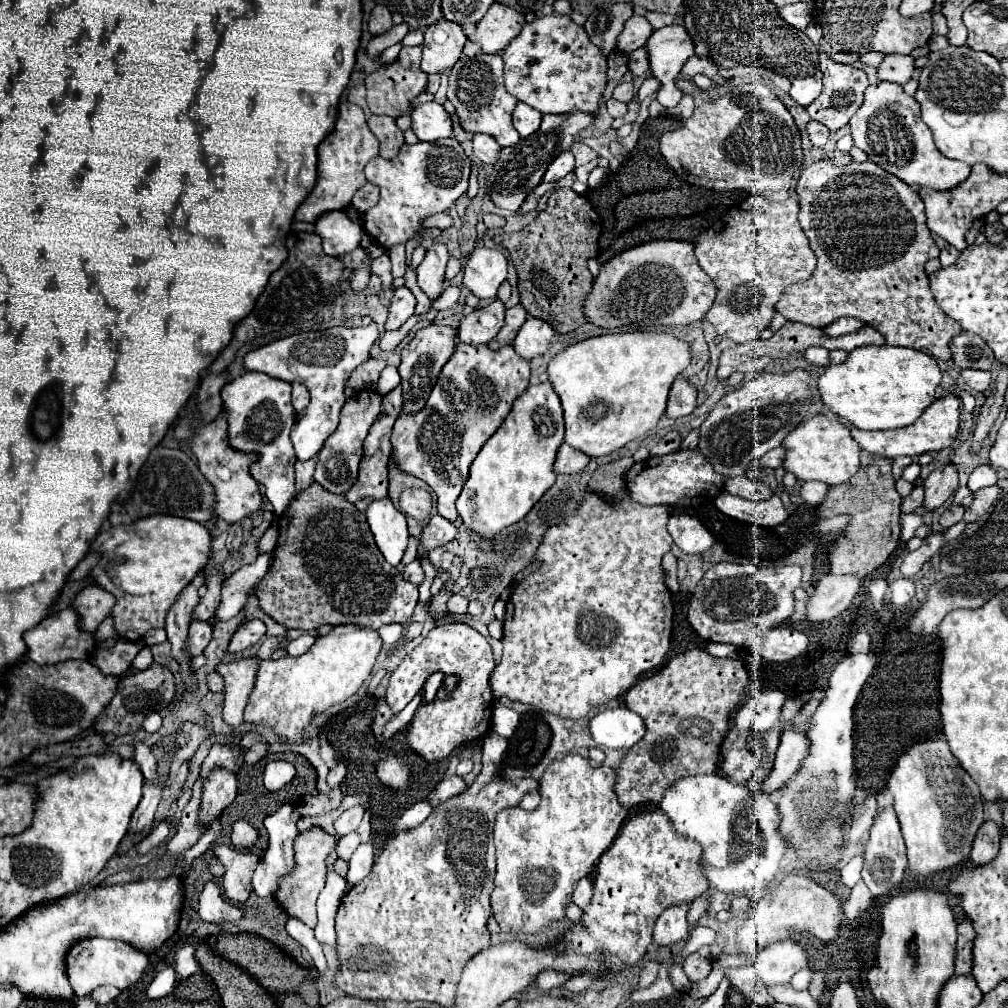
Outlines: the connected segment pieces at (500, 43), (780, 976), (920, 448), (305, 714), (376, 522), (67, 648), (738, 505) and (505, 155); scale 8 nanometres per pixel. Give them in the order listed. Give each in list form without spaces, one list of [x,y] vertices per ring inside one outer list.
[[[493,3],[471,35],[471,41],[479,43],[483,53],[499,53],[519,35],[523,25],[525,17],[521,13],[503,3]]]
[[[791,939],[773,943],[761,953],[763,969],[769,973],[769,979],[783,985],[789,983],[791,977],[807,967],[807,955],[805,951]]]
[[[949,393],[941,399],[937,399],[931,407],[927,407],[927,411],[911,427],[891,429],[891,431],[861,431],[861,429],[851,427],[851,435],[859,443],[861,449],[865,449],[873,455],[895,459],[899,455],[917,457],[921,453],[941,451],[945,447],[951,447],[957,437],[957,429],[959,429],[959,397]]]
[[[335,625],[327,635],[321,635],[315,639],[313,647],[303,653],[301,657],[281,657],[277,661],[261,661],[259,663],[259,675],[257,675],[257,683],[251,691],[251,699],[243,711],[243,717],[247,723],[265,723],[271,725],[273,729],[279,731],[279,735],[283,735],[287,741],[301,741],[301,733],[305,729],[305,725],[309,725],[311,717],[317,713],[323,713],[325,709],[329,709],[331,705],[345,701],[347,697],[351,697],[353,693],[357,693],[357,689],[365,683],[365,679],[369,677],[375,659],[381,651],[381,637],[375,629],[369,627],[359,627],[359,625]]]
[[[391,499],[373,501],[365,511],[367,523],[375,537],[379,551],[383,553],[385,561],[393,567],[401,563],[401,557],[407,549],[407,521],[401,511],[397,511]]]
[[[71,607],[45,617],[37,627],[33,627],[23,635],[23,641],[27,645],[25,657],[39,665],[59,663],[67,659],[89,659],[91,651],[95,649],[95,637],[91,633],[79,631],[79,617]]]
[[[723,491],[715,499],[715,507],[727,517],[747,521],[753,525],[763,525],[763,527],[781,525],[789,517],[781,499],[775,495],[765,501],[751,501],[751,499],[729,495],[727,491]]]
[[[571,113],[571,115],[543,115],[539,131],[529,135],[527,139],[521,139],[515,147],[507,147],[501,151],[499,161],[493,165],[493,173],[487,177],[487,195],[489,199],[499,207],[507,211],[517,211],[525,197],[541,183],[547,167],[557,157],[557,153],[567,151],[579,131],[589,127],[593,123],[591,115],[583,113]]]

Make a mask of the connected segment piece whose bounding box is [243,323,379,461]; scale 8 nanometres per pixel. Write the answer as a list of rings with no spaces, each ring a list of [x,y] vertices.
[[[371,323],[369,327],[331,327],[325,331],[309,331],[289,335],[285,339],[267,343],[255,351],[249,351],[243,357],[245,371],[257,371],[271,377],[277,377],[287,383],[301,383],[311,393],[309,407],[299,413],[297,423],[291,431],[291,443],[295,447],[295,455],[299,461],[309,461],[319,453],[325,439],[335,431],[339,423],[341,407],[345,405],[345,383],[351,371],[369,359],[369,349],[379,337],[377,327]]]

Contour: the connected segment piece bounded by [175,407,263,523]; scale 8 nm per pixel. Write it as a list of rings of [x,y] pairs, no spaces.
[[[193,407],[189,417],[183,419],[175,427],[175,437],[177,439],[187,439],[189,433],[191,433],[191,449],[193,449],[193,453],[197,457],[199,471],[203,471],[205,479],[215,489],[213,513],[217,517],[225,519],[227,523],[239,523],[243,517],[249,517],[249,515],[257,513],[261,509],[263,501],[261,501],[261,495],[259,495],[259,485],[249,475],[249,465],[255,461],[255,455],[245,455],[245,453],[239,453],[239,451],[229,447],[225,415],[221,413],[213,423],[203,427],[199,423],[199,419],[197,419],[197,409]]]

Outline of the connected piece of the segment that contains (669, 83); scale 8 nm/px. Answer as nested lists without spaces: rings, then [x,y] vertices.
[[[669,25],[655,31],[647,41],[651,73],[659,79],[662,87],[657,92],[657,100],[666,109],[677,106],[683,92],[675,86],[675,77],[683,69],[689,57],[693,57],[693,43],[683,25]]]

